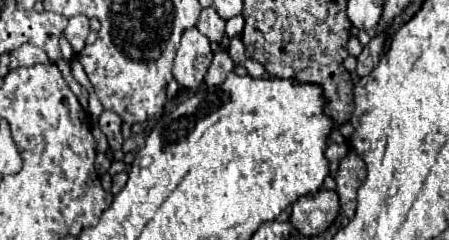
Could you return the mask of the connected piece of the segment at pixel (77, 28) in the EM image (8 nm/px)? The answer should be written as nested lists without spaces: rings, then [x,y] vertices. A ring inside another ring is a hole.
[[[72,16],[70,22],[68,22],[68,26],[66,26],[66,30],[64,30],[64,36],[72,44],[72,48],[76,52],[80,52],[84,48],[84,42],[86,42],[88,32],[90,32],[88,18],[86,16]]]

